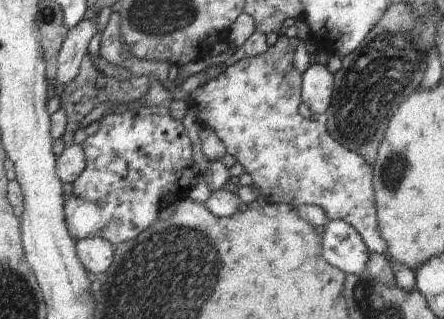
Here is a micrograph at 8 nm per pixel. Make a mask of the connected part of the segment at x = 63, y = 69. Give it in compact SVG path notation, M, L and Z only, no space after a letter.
M83 19L73 29L68 30L57 56L57 75L51 87L63 87L77 77L81 62L88 54L87 47L93 37L99 33L95 19Z

